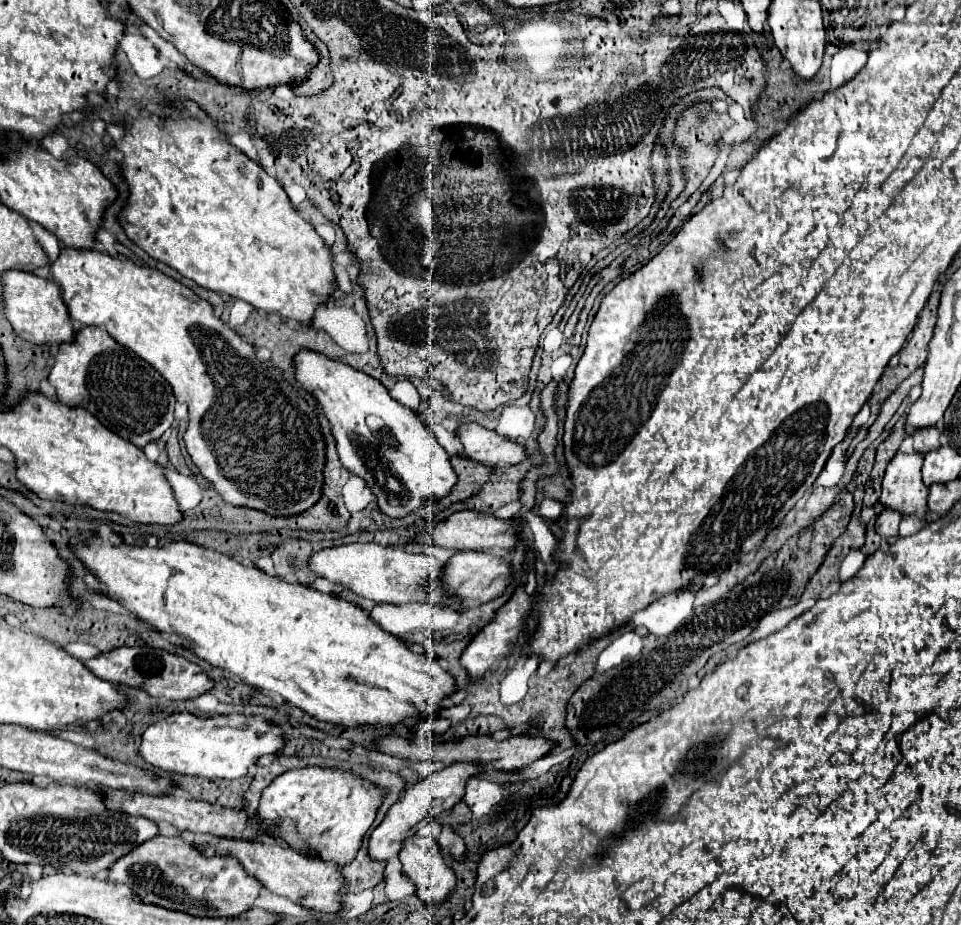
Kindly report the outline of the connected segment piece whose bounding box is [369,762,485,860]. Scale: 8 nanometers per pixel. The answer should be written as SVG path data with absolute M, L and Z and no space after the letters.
M455 762L451 766L445 766L443 770L433 772L425 780L409 786L405 790L405 794L401 796L401 800L389 808L385 820L371 832L369 856L375 858L375 860L389 860L389 858L397 856L401 852L401 848L403 848L403 840L411 838L425 824L429 824L431 820L435 820L441 812L451 810L457 802L461 802L461 798L465 796L465 784L467 784L467 780L471 776L475 776L475 774L481 774L483 770L485 770L483 764Z

